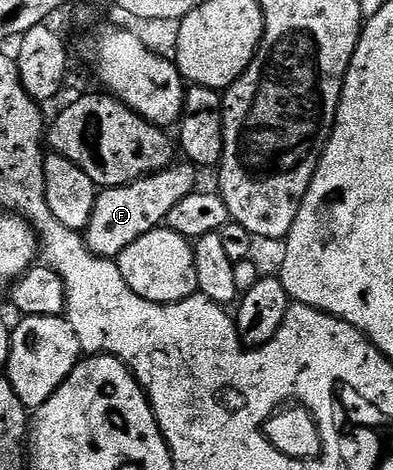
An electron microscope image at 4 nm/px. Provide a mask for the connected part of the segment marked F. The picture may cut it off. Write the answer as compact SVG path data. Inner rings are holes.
M172 164L148 178L138 178L124 186L103 188L96 193L93 216L85 231L85 241L89 252L102 258L118 259L121 251L129 248L133 240L145 236L145 232L158 230L166 223L169 208L185 200L185 196L196 193L196 167L190 164Z

